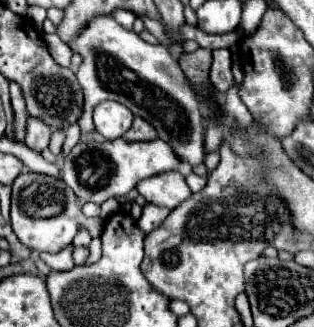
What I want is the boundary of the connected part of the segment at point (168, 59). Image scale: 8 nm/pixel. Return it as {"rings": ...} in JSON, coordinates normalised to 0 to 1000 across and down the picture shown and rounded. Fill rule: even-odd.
{"rings":[[[357,49],[299,55],[229,135],[268,190],[242,220],[268,315],[252,361],[261,410],[299,398],[296,333],[312,312],[369,306],[414,324],[427,349],[478,373],[503,416],[554,453],[554,471],[599,508],[650,495],[650,355],[618,275],[605,269],[561,177],[516,135],[471,135],[433,98],[389,86]]]}

